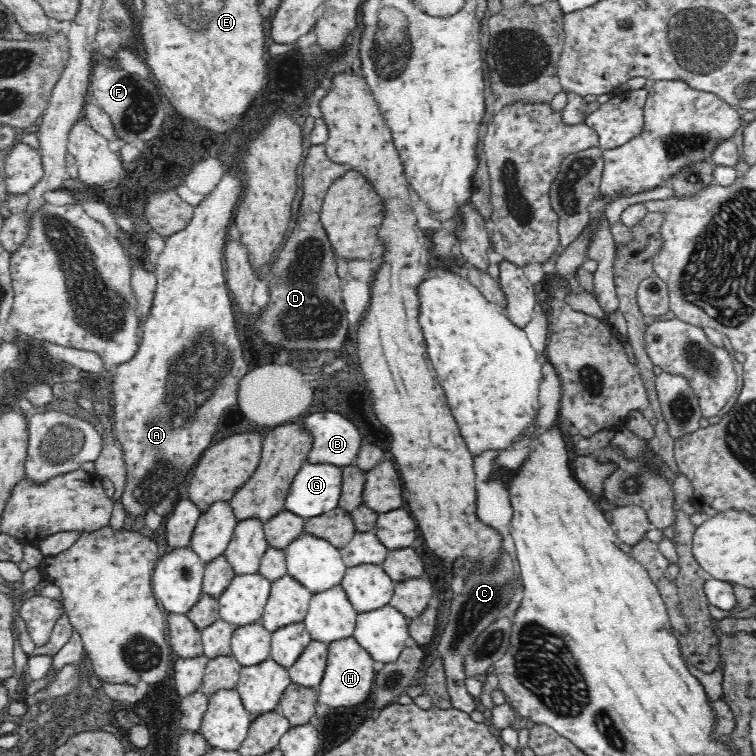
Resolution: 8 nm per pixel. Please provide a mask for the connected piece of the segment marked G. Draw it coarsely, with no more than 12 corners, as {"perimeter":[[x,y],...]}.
{"perimeter":[[306,462],[285,510],[302,519],[338,506],[340,468]]}

